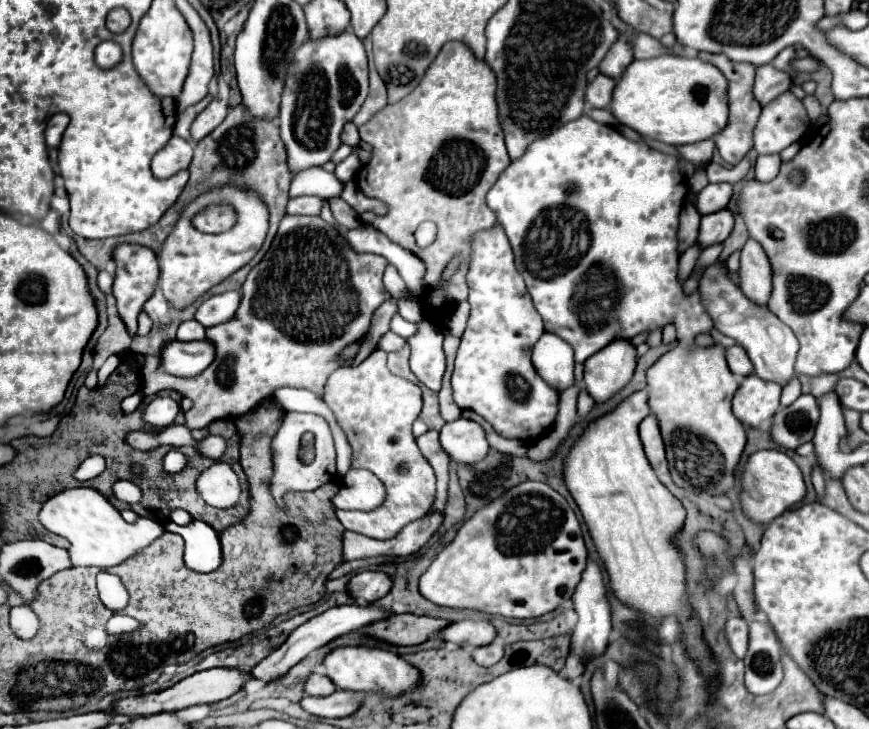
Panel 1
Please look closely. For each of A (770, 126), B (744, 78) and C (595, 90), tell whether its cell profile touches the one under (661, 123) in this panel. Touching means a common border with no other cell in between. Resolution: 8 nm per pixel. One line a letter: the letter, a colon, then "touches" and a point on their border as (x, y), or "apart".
A: apart
B: touches (726, 90)
C: touches (612, 94)

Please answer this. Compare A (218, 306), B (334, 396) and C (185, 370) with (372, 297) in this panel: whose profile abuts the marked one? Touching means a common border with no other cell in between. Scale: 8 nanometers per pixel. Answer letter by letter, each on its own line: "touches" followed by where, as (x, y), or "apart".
A: touches (228, 319)
B: touches (328, 377)
C: touches (200, 371)

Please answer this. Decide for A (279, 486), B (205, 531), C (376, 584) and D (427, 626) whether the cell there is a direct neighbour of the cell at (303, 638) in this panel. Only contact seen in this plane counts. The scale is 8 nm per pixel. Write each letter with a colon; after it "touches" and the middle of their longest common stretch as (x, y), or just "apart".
A: apart
B: apart
C: touches (364, 603)
D: touches (373, 622)

